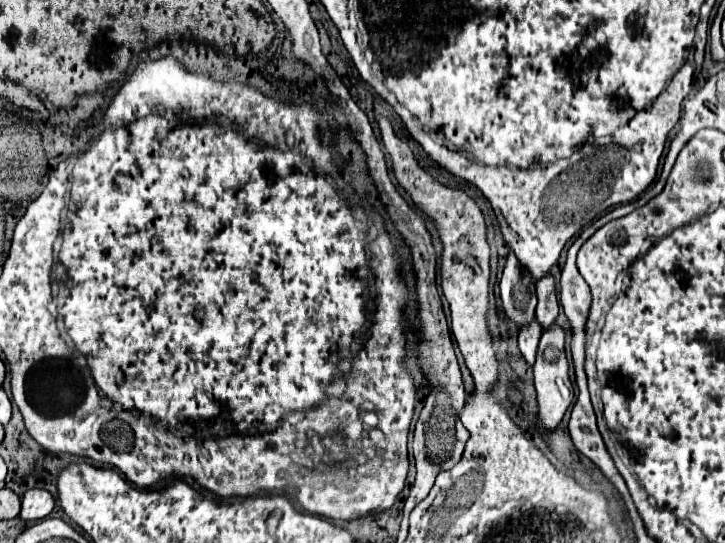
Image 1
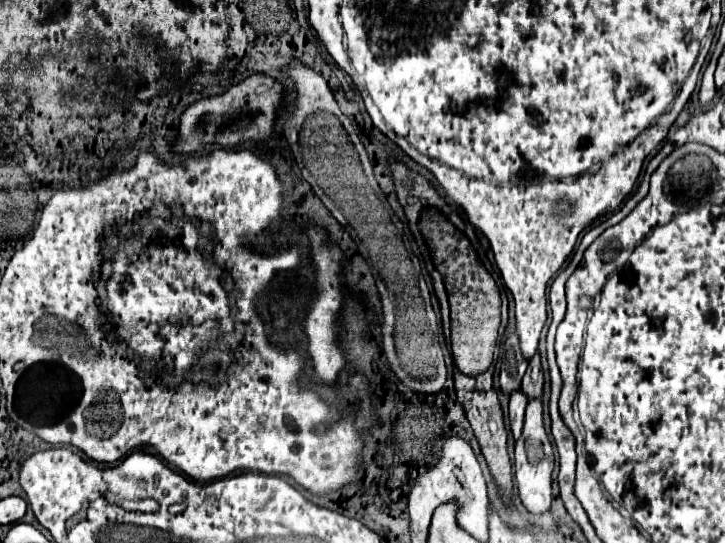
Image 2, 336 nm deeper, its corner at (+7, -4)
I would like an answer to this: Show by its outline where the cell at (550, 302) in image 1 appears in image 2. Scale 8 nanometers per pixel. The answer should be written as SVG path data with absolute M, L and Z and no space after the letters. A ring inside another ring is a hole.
M535 354L533 362L529 362L529 368L525 372L521 390L525 392L527 400L531 400L533 396L535 398L541 396L541 390L543 390L543 370L541 370L541 362L539 362L539 354Z

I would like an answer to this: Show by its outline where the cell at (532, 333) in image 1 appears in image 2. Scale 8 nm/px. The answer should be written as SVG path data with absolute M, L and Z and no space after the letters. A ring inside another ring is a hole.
M517 390L517 394L511 394L511 400L509 400L509 428L511 428L511 434L513 434L515 440L521 436L521 430L523 430L525 406L527 406L527 398L521 390Z

